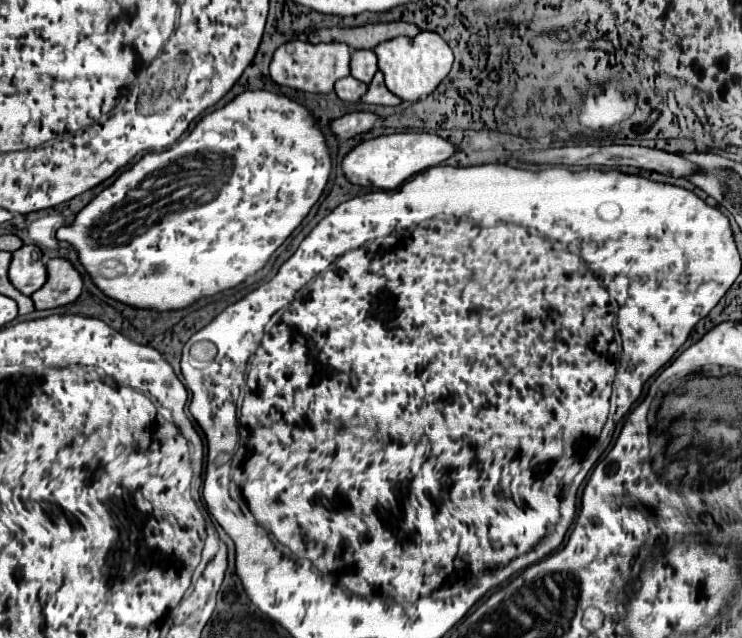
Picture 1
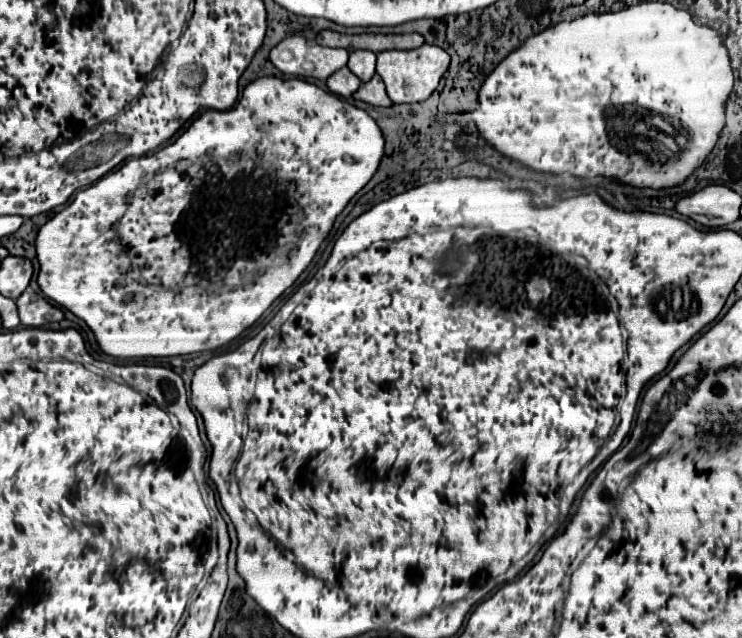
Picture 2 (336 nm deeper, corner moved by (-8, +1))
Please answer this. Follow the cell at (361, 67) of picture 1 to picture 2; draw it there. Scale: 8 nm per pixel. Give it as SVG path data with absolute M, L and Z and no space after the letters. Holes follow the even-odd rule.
M359 49L359 51L351 51L347 67L365 83L371 81L371 77L375 75L375 61L377 61L375 53Z

